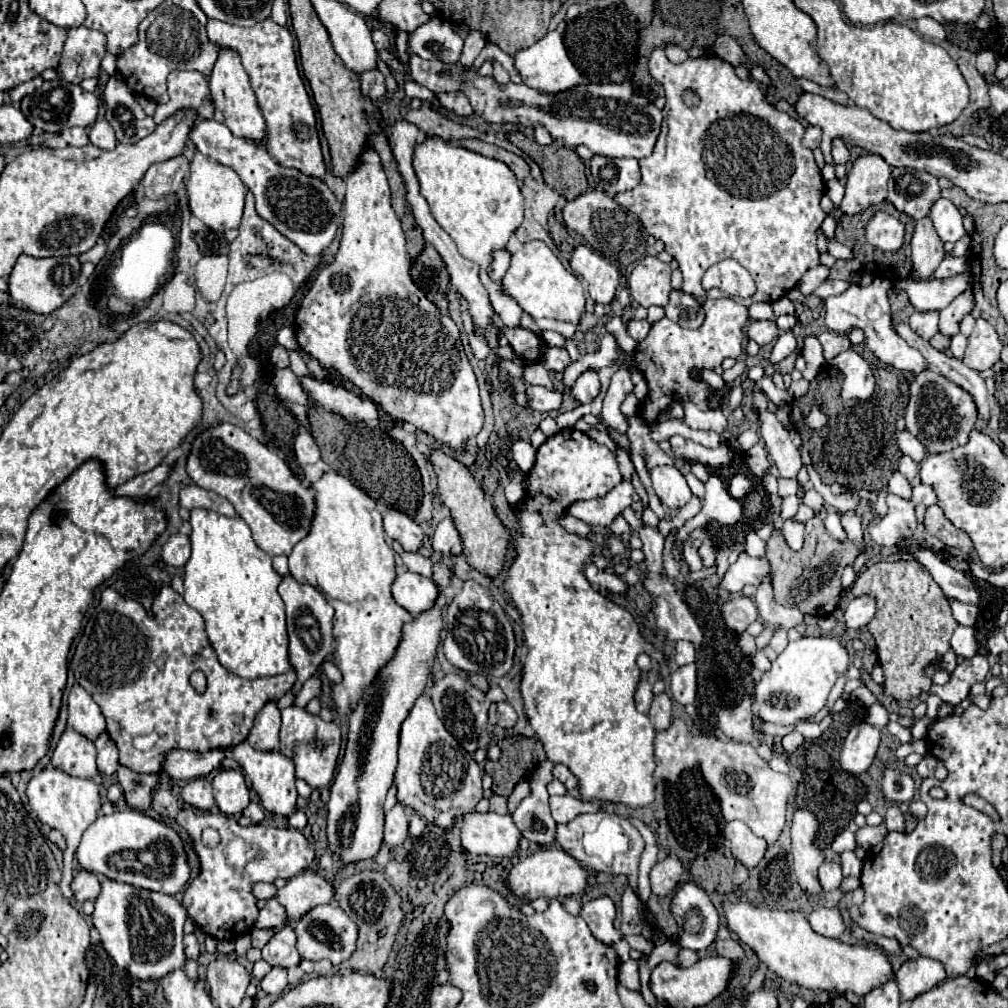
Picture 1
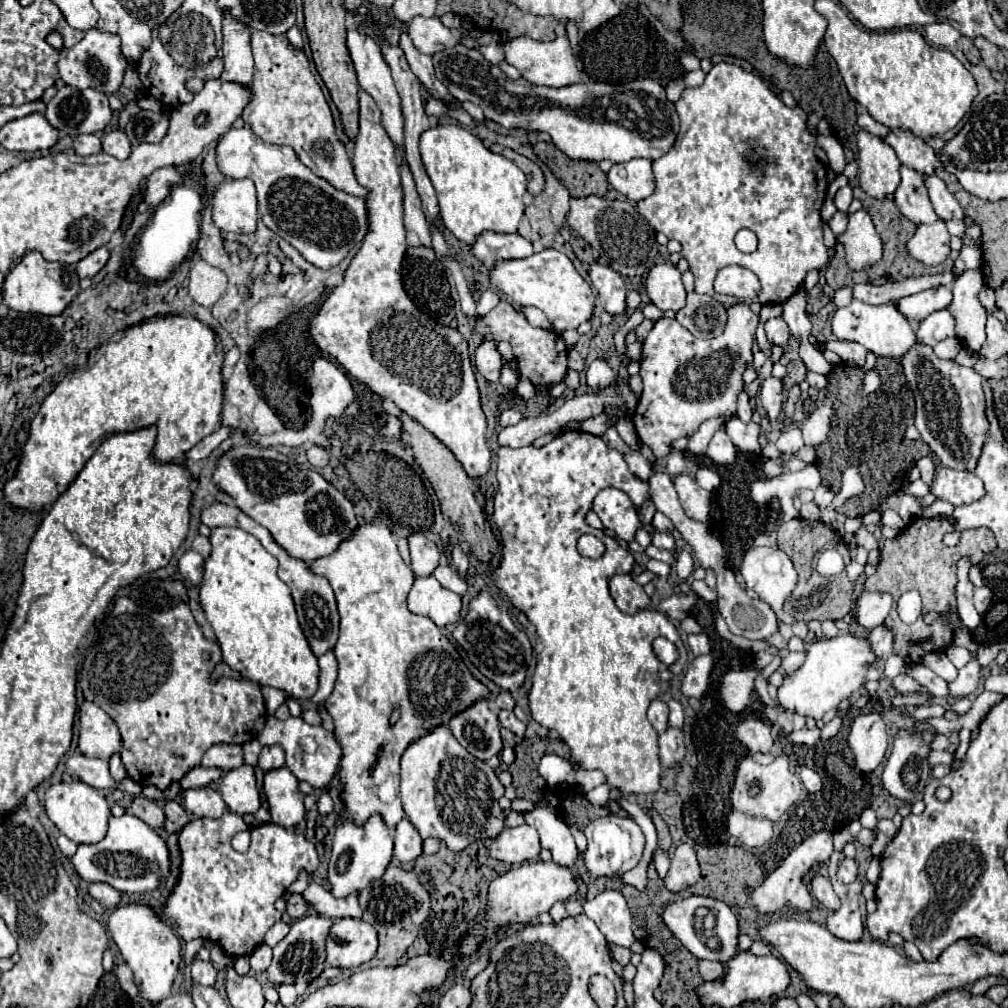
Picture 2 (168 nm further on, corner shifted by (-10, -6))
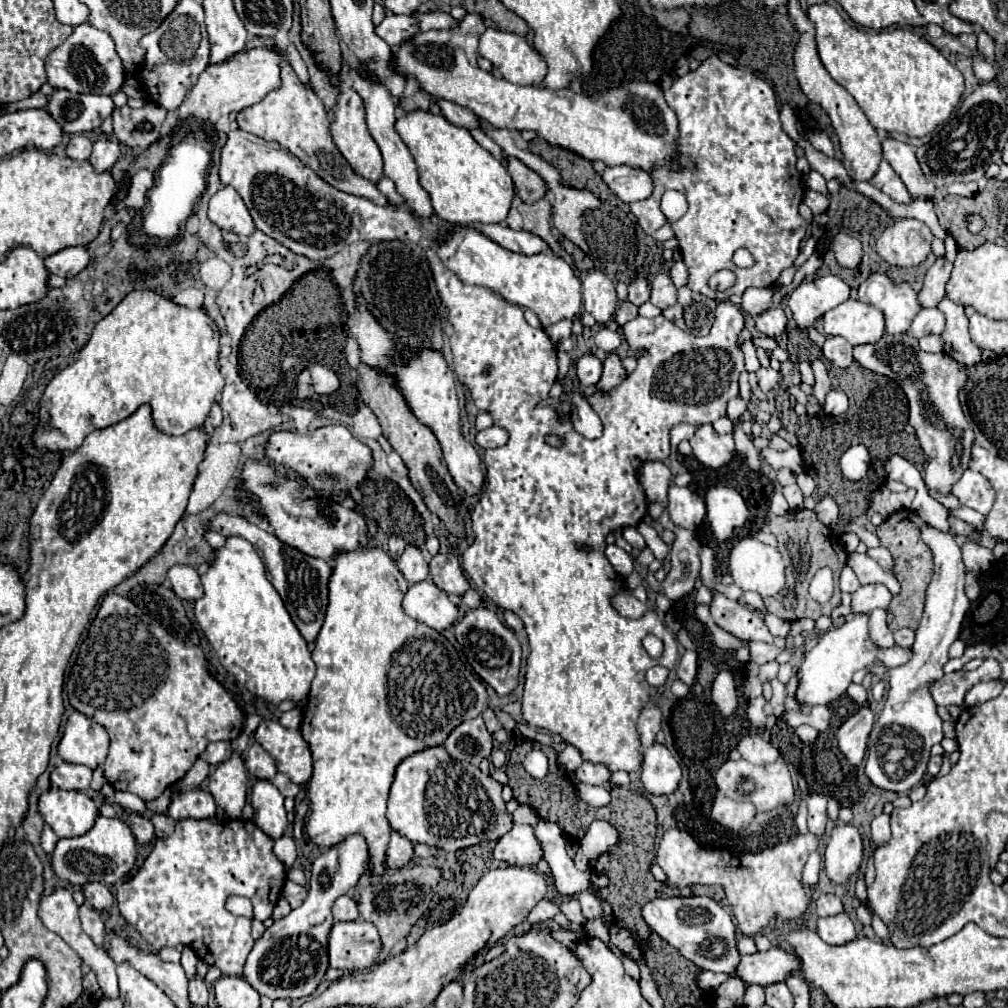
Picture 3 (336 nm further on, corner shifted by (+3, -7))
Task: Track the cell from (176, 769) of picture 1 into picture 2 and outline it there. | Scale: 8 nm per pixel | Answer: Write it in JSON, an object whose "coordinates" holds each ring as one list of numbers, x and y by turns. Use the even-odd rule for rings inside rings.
{"coordinates":[[227,743,213,745,203,755,201,765,203,767,219,767,223,771,235,769,235,767,243,765,243,747,241,745,227,745]]}

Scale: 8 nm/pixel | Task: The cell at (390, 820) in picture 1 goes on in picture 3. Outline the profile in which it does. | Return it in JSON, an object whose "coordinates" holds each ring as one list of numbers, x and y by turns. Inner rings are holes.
{"coordinates":[[392,830,390,832,390,844,386,850,388,868,402,868,412,860,412,856,414,856,412,842,408,838,404,838,402,834,398,834,396,830]]}

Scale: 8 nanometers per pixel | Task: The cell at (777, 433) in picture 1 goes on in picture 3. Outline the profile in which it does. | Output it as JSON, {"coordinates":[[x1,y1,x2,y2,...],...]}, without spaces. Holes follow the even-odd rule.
{"coordinates":[[762,366,762,368,756,372,756,378,758,378,758,386,762,388,762,392,772,390,772,386,774,386,774,384,778,384,778,380,780,380,778,372,776,372,776,370,772,370,770,366,768,366,768,368,766,368,766,366]]}

